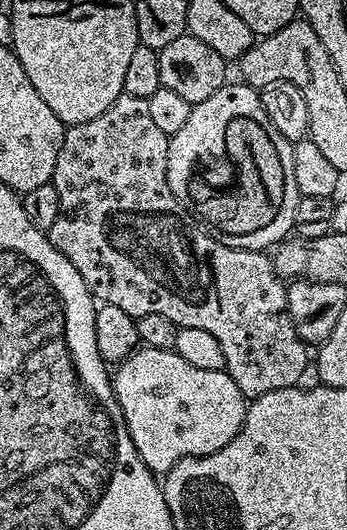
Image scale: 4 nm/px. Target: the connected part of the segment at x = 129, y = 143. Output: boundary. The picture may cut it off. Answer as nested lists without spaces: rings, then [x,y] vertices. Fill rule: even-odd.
[[[125,93],[117,100],[113,100],[113,104],[109,104],[109,108],[101,112],[101,116],[93,116],[93,120],[85,120],[76,126],[67,126],[61,140],[61,152],[57,152],[57,164],[53,168],[51,177],[51,183],[57,188],[57,196],[61,200],[61,208],[57,208],[57,220],[53,220],[49,231],[51,242],[67,257],[69,264],[73,264],[77,272],[81,272],[81,280],[85,280],[92,295],[100,303],[121,308],[121,312],[129,312],[129,316],[133,319],[150,316],[154,312],[157,316],[166,316],[169,320],[173,320],[173,324],[177,327],[205,328],[205,332],[213,332],[213,337],[221,343],[221,348],[225,352],[228,376],[249,400],[260,398],[265,392],[277,392],[277,388],[297,386],[297,379],[301,376],[302,369],[309,365],[309,358],[307,358],[309,346],[308,343],[300,340],[291,313],[287,311],[287,286],[284,279],[279,277],[274,261],[264,251],[226,246],[215,237],[214,233],[208,232],[196,221],[191,211],[179,203],[177,196],[173,196],[167,179],[168,141],[169,135],[161,132],[161,128],[157,128],[156,122],[151,119],[147,99]]]

